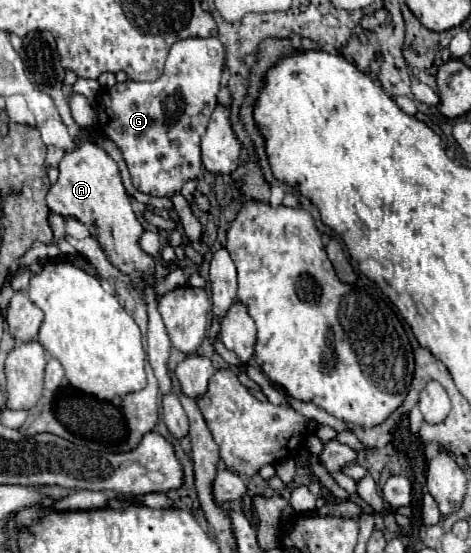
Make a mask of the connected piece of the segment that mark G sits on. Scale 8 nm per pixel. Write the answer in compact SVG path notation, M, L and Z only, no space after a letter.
M188 37L180 39L172 45L170 55L164 65L162 77L156 81L124 81L116 83L114 87L106 89L98 101L98 127L100 131L120 149L130 177L132 185L146 195L158 195L158 197L172 197L182 189L182 185L190 179L196 179L202 173L202 161L200 161L200 137L206 133L206 123L216 109L216 95L220 91L220 77L224 69L224 45L218 37Z

